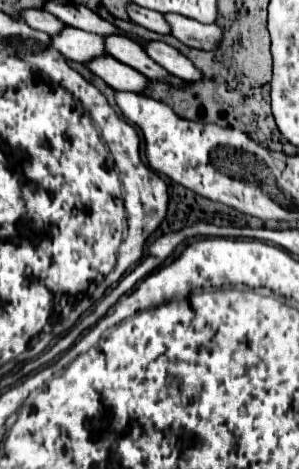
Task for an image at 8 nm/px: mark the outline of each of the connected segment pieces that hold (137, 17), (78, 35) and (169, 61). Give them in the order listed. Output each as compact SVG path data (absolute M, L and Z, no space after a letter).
M130 3L128 5L128 15L130 19L136 23L136 25L142 25L150 31L156 31L156 33L162 33L162 35L168 35L170 33L170 25L168 21L164 19L162 13L158 11L152 11L152 9L144 9L136 3Z
M66 27L62 33L52 37L54 49L62 51L66 59L76 61L76 63L88 63L96 57L108 55L104 49L104 39L96 33L86 33L82 29Z
M150 41L144 49L154 61L158 61L158 65L168 69L168 73L172 73L172 75L176 75L176 77L180 77L184 81L192 81L192 83L202 79L202 73L178 49L170 47L166 43L158 43L158 41Z

